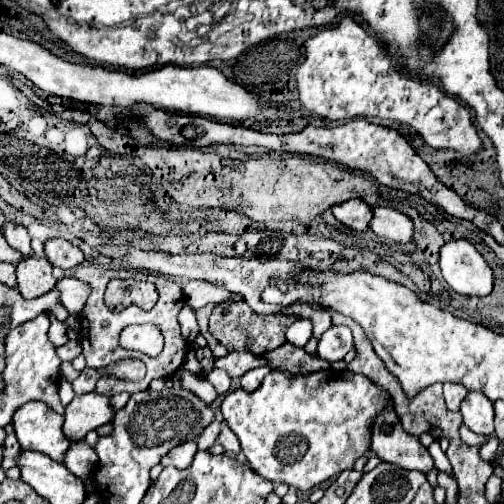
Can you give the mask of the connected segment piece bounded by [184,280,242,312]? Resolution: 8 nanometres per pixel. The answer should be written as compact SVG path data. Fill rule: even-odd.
M190 280L190 282L186 282L184 284L184 298L186 298L186 302L190 304L190 308L194 310L194 312L198 312L202 306L206 306L208 302L214 302L214 304L218 304L218 302L224 302L224 300L228 300L228 298L242 298L240 294L232 294L232 292L228 292L226 288L222 288L222 286L216 286L216 284L208 284L208 282L204 282L204 280Z

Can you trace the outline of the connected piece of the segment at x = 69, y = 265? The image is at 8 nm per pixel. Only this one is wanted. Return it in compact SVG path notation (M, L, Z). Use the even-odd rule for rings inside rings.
M50 238L50 240L46 240L44 252L46 252L48 262L52 266L62 268L62 270L72 270L72 268L80 266L86 260L82 250L76 248L74 244L70 244L64 238Z

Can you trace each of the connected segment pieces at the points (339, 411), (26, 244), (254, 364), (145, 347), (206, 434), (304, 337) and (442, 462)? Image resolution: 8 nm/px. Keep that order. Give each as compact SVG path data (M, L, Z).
M272 370L254 392L234 390L222 400L222 416L228 428L238 436L250 468L270 482L284 482L296 490L312 490L324 480L352 470L354 462L370 450L372 420L390 402L386 390L368 382L362 374L350 370L322 370L314 374L288 374Z
M4 224L4 226L2 226L2 234L4 234L6 242L8 242L14 250L18 250L24 258L34 256L32 248L30 248L30 236L28 236L28 232L26 232L24 226L20 226L20 224Z
M244 350L244 352L228 352L226 356L214 360L214 368L226 370L230 374L230 378L240 378L248 370L258 368L258 366L268 366L268 362L264 358L260 358L260 356L254 356L248 350Z
M142 324L142 326L126 326L120 332L120 346L128 350L140 350L146 356L156 356L160 354L164 346L164 338L160 330L152 324Z
M212 422L212 426L208 426L202 434L200 434L200 438L198 438L198 450L208 450L216 440L218 440L218 434L220 434L220 422Z
M302 318L302 320L296 320L288 332L286 332L286 338L290 344L298 346L298 348L304 348L308 344L308 340L312 338L313 325L308 318Z
M434 441L428 448L428 452L433 458L434 465L440 471L444 471L449 475L453 475L452 467L449 460L443 450L440 448L438 441Z

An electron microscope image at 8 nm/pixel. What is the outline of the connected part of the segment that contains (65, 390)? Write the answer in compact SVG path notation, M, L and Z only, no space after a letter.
M62 378L59 382L59 397L64 406L67 406L74 398L75 392L71 383Z

